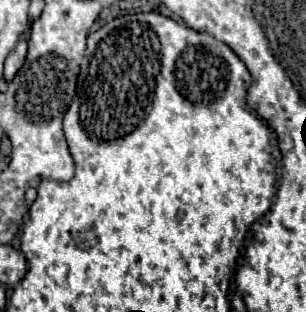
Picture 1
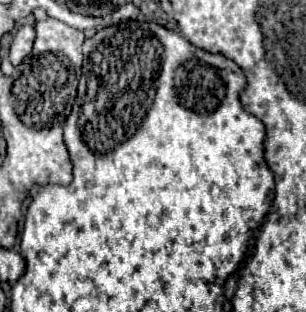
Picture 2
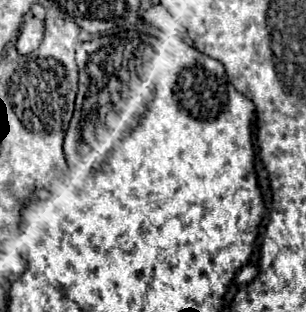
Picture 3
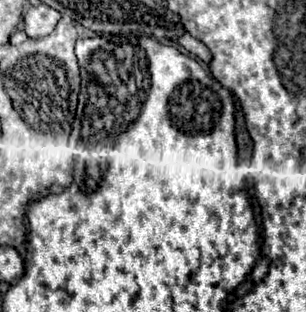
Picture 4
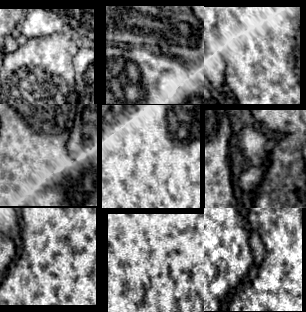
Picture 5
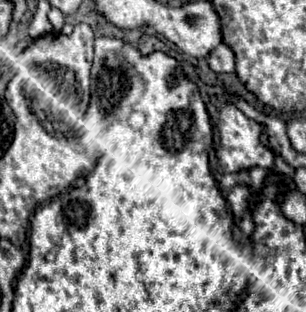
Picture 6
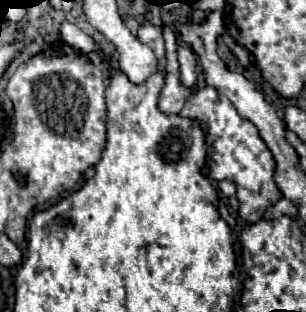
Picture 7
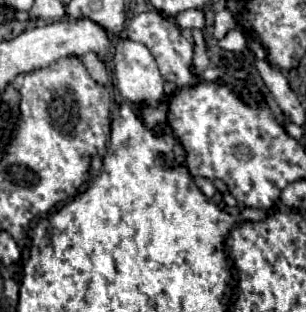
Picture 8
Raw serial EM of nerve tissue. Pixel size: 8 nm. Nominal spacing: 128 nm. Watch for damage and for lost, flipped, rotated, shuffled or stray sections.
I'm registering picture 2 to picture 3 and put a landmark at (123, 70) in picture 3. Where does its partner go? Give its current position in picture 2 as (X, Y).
(125, 67)

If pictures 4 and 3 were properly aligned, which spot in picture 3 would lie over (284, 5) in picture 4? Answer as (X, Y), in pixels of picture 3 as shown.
(289, 2)

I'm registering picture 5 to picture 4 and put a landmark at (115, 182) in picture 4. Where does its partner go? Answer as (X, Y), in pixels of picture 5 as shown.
(110, 180)

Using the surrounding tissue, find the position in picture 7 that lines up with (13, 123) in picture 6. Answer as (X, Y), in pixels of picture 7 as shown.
(10, 120)

